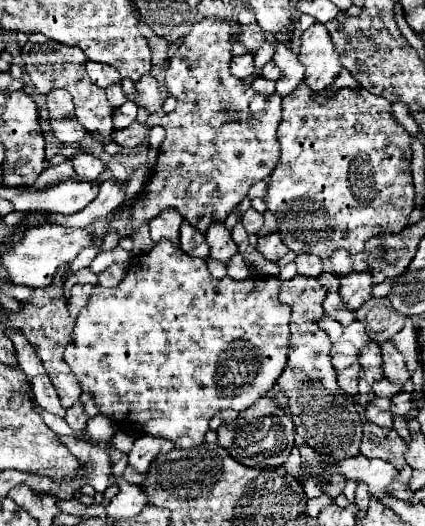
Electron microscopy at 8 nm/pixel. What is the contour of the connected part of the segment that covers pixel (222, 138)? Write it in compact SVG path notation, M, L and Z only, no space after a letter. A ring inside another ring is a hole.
M203 18L199 20L191 32L185 36L181 48L175 52L175 56L169 62L167 74L165 74L165 86L167 92L177 98L177 108L159 124L165 128L167 136L159 146L159 156L153 172L147 176L147 184L141 190L141 194L135 198L127 210L111 220L109 230L101 230L101 236L107 232L119 232L121 236L131 236L135 228L141 226L143 220L155 218L163 208L177 208L185 220L195 224L203 234L209 228L211 222L215 220L225 220L227 214L247 196L249 188L265 180L271 172L273 166L277 164L279 150L277 150L277 126L281 120L281 96L275 92L271 96L257 94L253 88L243 86L237 78L233 78L229 70L231 62L231 22L221 20L221 18ZM171 144L185 144L183 156L175 158L175 148L171 152ZM127 216L133 216L133 222L127 224Z

